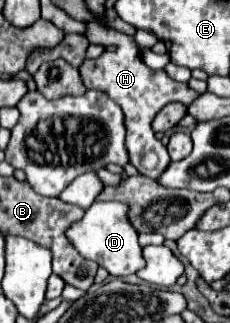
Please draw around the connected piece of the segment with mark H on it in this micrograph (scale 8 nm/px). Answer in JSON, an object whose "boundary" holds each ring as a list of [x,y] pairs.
{"boundary":[[[100,24],[88,26],[88,36],[90,36],[92,44],[104,44],[104,46],[116,44],[116,52],[108,52],[106,50],[100,58],[86,60],[80,66],[82,82],[84,82],[86,88],[94,88],[94,90],[106,92],[116,104],[120,104],[120,108],[124,110],[124,118],[126,118],[128,162],[142,176],[158,180],[162,176],[164,168],[168,168],[170,156],[168,156],[166,146],[156,138],[156,134],[152,130],[152,120],[160,112],[160,108],[164,108],[166,104],[170,104],[170,102],[182,102],[182,104],[188,106],[200,94],[194,92],[194,90],[190,90],[186,84],[168,78],[164,70],[150,70],[142,62],[142,54],[138,52],[132,36],[126,36],[126,34],[116,32],[116,30],[102,28]]]}

